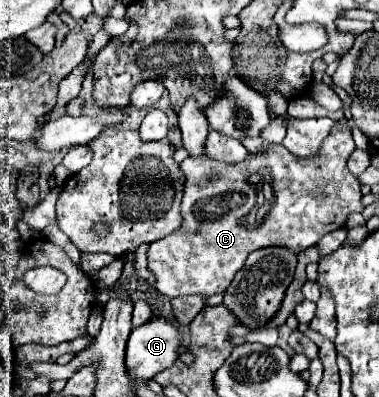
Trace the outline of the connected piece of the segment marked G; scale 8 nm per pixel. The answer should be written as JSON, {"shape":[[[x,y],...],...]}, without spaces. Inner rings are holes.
{"shape":[[[152,318],[140,328],[134,328],[126,344],[126,370],[132,380],[152,380],[160,370],[176,362],[180,332],[174,322]]]}

